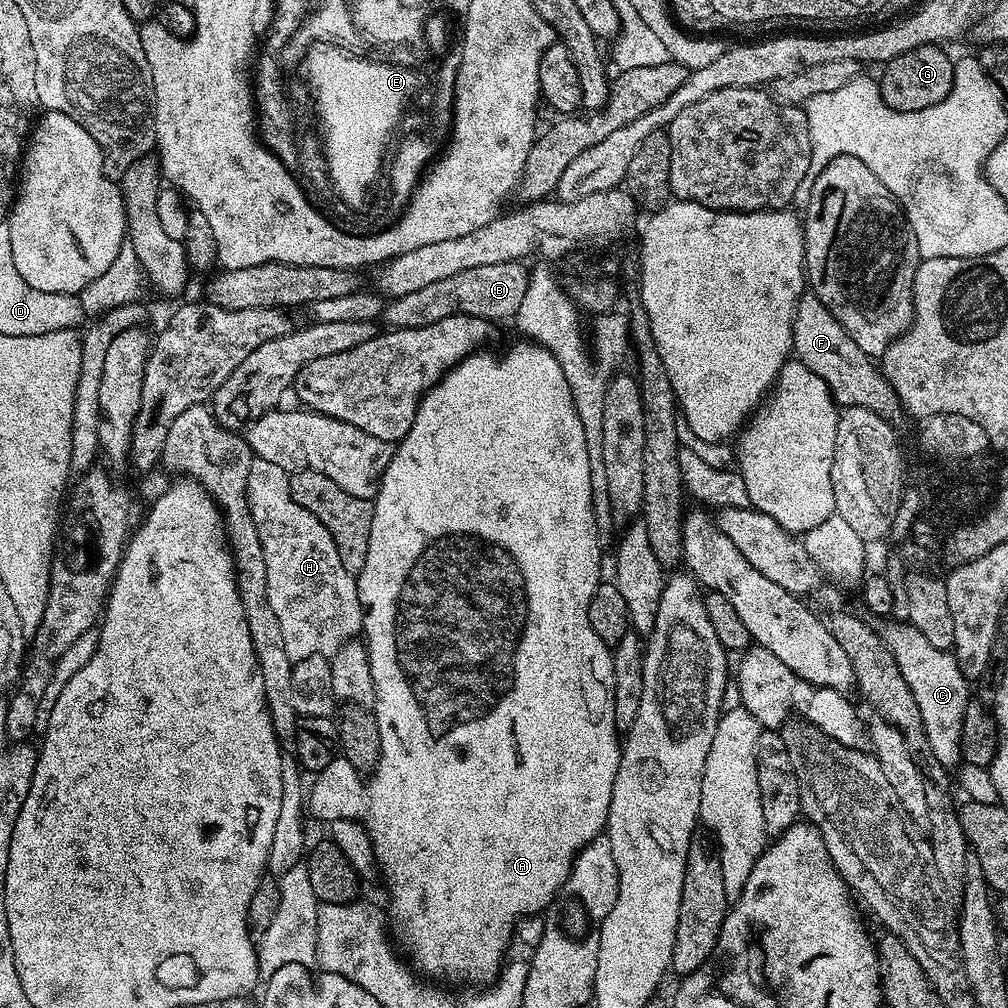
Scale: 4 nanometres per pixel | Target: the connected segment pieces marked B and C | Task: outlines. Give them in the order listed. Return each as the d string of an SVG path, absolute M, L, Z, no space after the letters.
M521 261L494 263L493 265L474 266L454 274L452 278L442 278L421 290L391 299L384 307L381 316L383 323L391 329L420 328L433 325L442 318L452 316L482 317L483 320L499 322L512 320L522 306L529 286L530 272Z
M912 623L888 624L882 628L882 635L894 662L898 662L898 670L902 670L902 678L906 678L906 686L914 693L914 702L918 702L918 714L922 714L922 726L926 726L934 755L944 768L955 769L962 760L962 714L966 714L970 699L970 681L958 670L951 651L934 646Z

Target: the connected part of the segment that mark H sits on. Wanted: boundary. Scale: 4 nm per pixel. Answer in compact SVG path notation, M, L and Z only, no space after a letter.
M256 458L253 459L250 466L250 478L246 478L246 494L250 498L250 514L254 516L254 527L258 530L258 542L262 542L262 554L266 558L266 598L270 598L270 610L274 610L278 623L282 626L282 639L286 645L286 654L290 654L292 661L311 656L330 658L347 640L355 640L361 635L364 626L364 605L360 602L356 577L348 573L346 566L342 566L342 558L338 558L338 546L334 542L334 538L330 538L330 530L326 530L326 526L322 526L322 522L318 522L318 518L314 518L314 514L310 514L310 510L306 510L302 506L298 506L298 502L294 502L294 498L290 494L289 475L286 470L282 470L282 466L274 466L274 462Z

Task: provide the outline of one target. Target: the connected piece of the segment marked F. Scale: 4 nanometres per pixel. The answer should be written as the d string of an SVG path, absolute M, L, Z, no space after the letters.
M811 290L801 296L792 327L792 351L795 359L804 363L830 390L832 399L841 409L850 406L866 406L866 410L874 410L882 419L892 422L896 415L901 415L900 399L894 394L894 388L885 378L877 361L866 355L850 334L842 330L842 324L822 306L822 302Z

